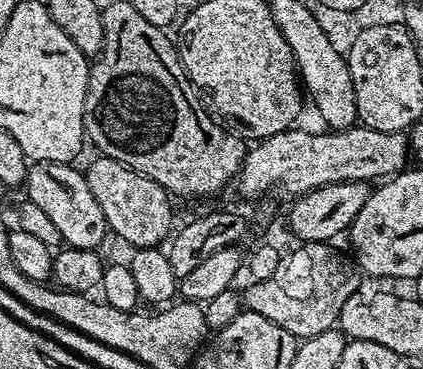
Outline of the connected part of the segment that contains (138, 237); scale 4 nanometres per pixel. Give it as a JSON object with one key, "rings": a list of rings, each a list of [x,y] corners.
{"rings":[[[95,157],[85,167],[89,193],[97,197],[97,205],[101,205],[101,213],[105,213],[110,234],[120,235],[132,248],[159,247],[162,239],[172,234],[171,202],[172,196],[157,181],[129,169],[116,159]]]}

